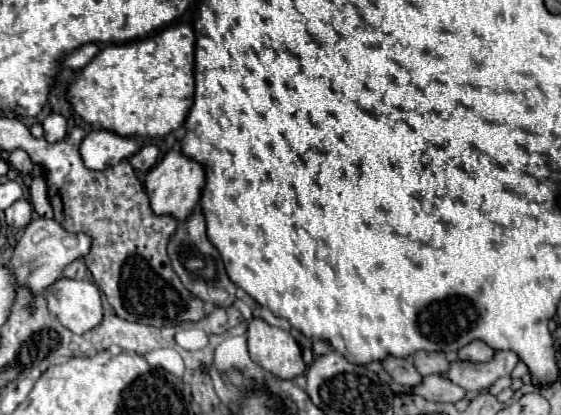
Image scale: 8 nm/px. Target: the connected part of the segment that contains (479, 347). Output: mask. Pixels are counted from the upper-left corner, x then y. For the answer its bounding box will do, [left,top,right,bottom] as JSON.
[458,340,496,362]

